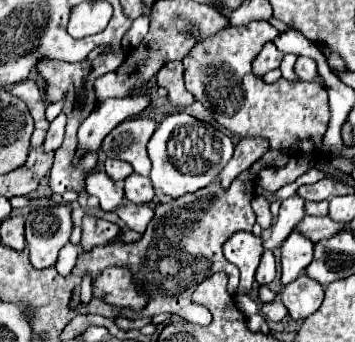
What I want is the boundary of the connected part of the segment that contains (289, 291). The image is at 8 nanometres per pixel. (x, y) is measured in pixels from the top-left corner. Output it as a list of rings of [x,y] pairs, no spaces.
[[[300,275],[296,281],[288,283],[280,291],[280,299],[286,305],[292,319],[304,319],[312,315],[318,309],[318,305],[322,305],[322,297],[324,287],[308,275]]]

